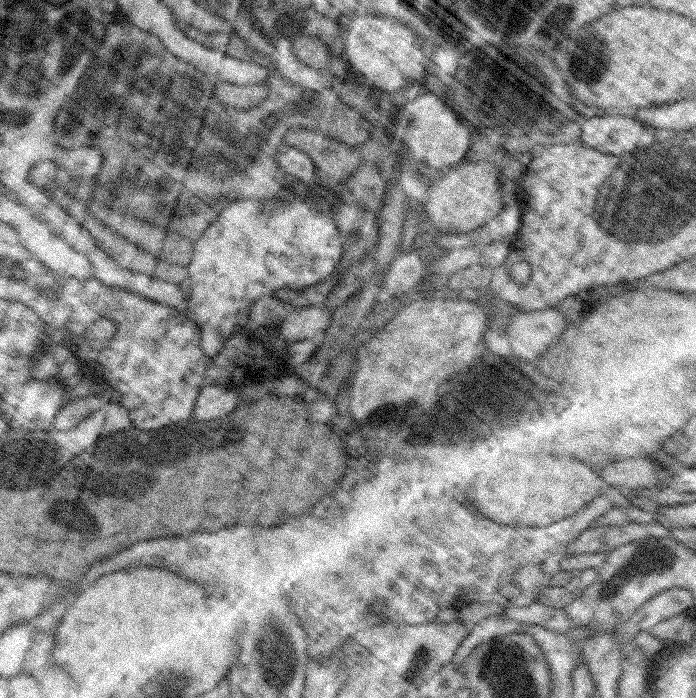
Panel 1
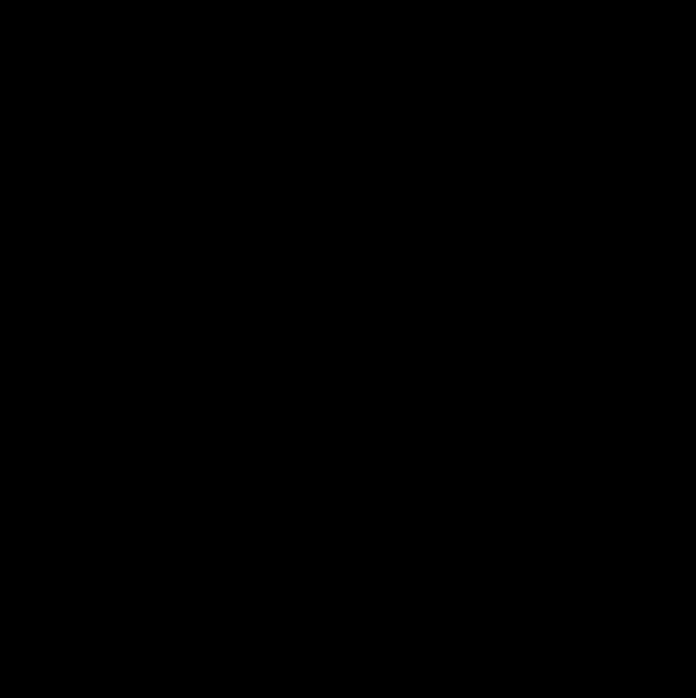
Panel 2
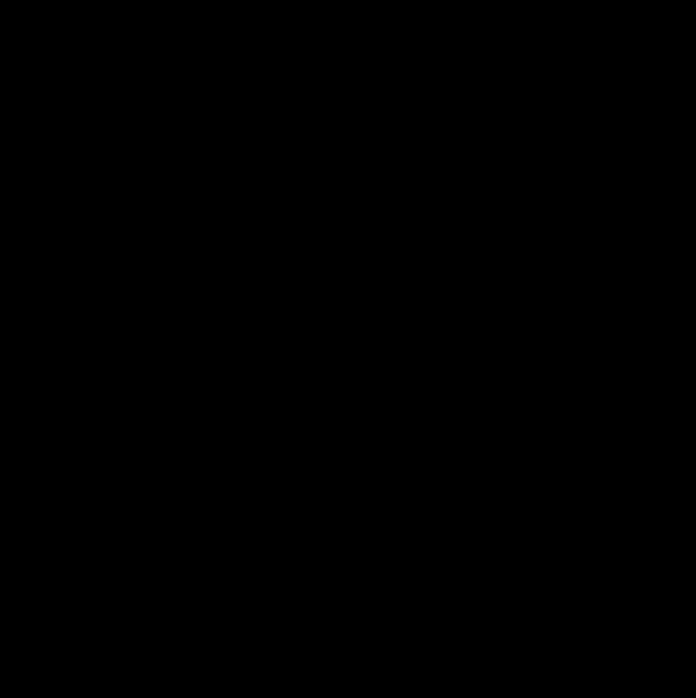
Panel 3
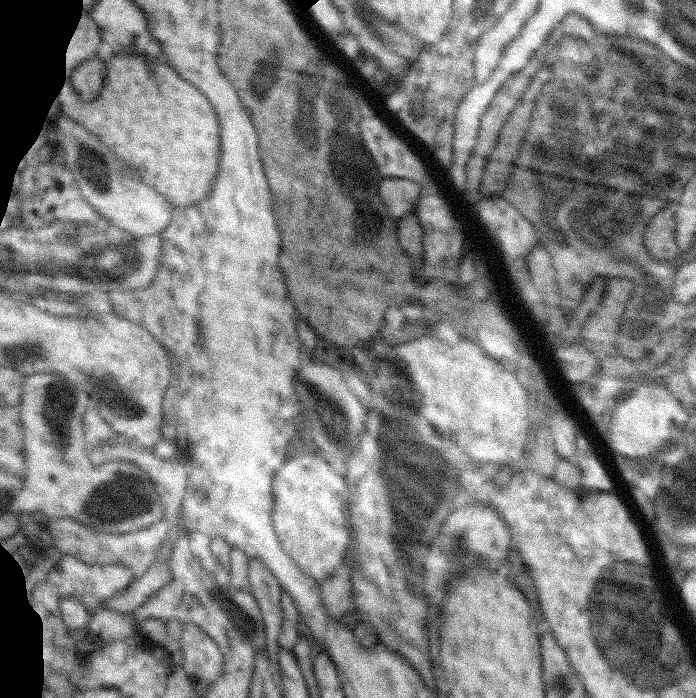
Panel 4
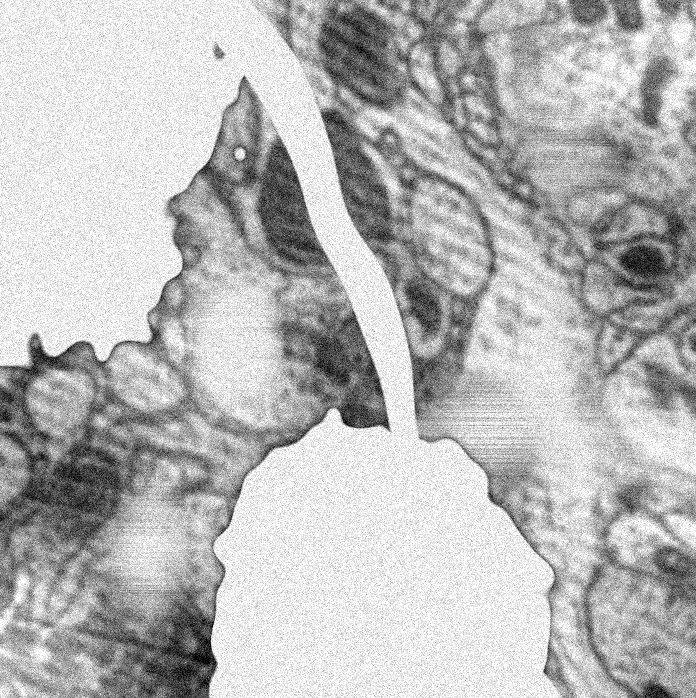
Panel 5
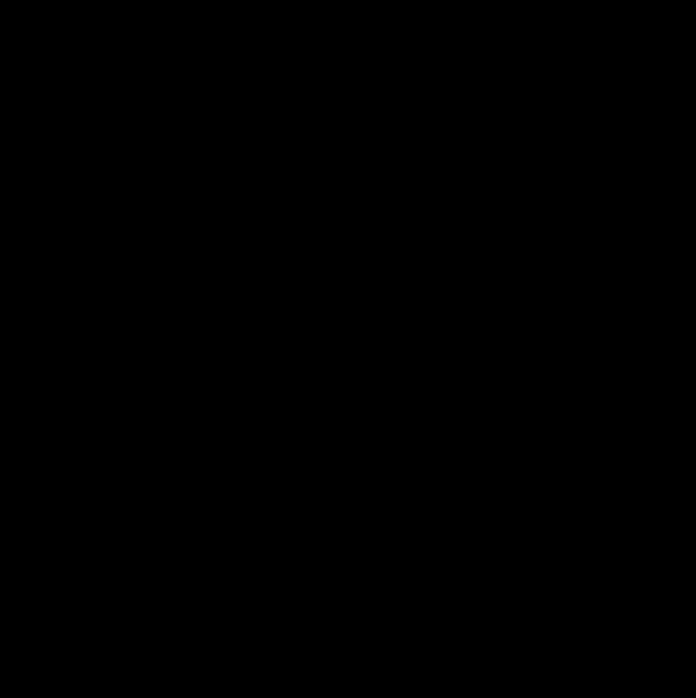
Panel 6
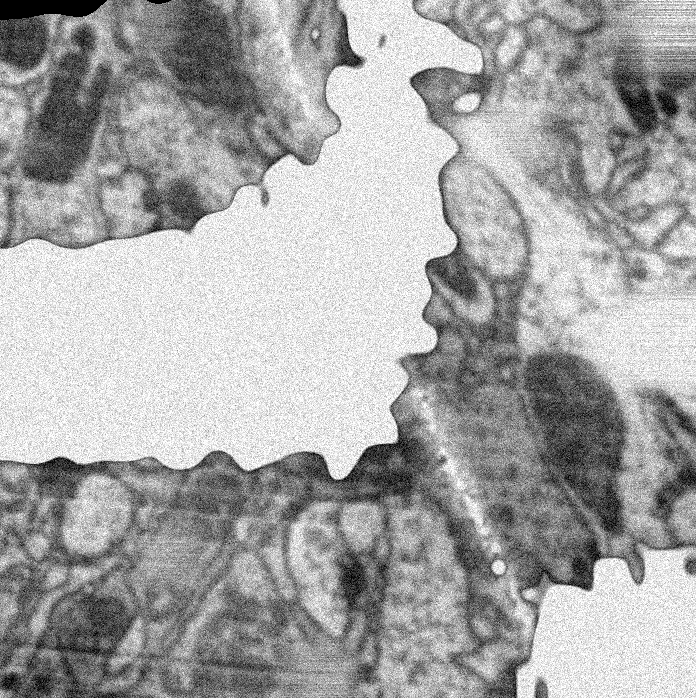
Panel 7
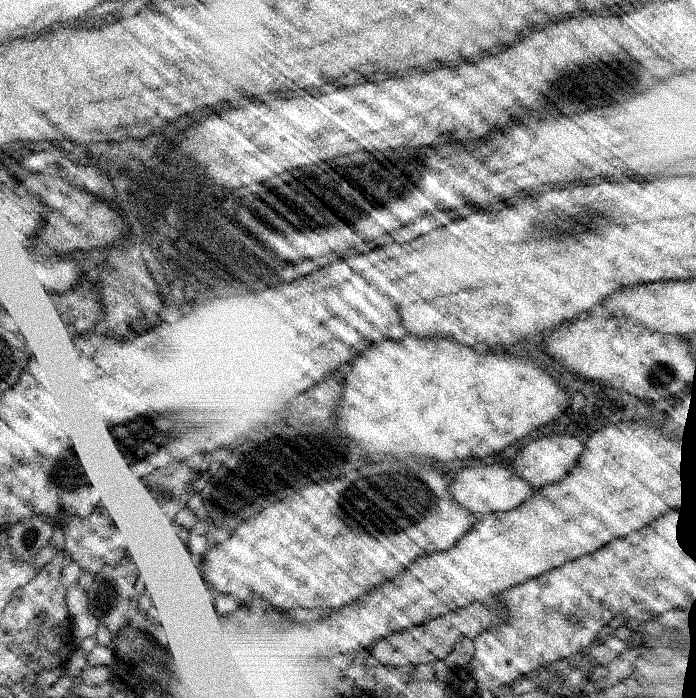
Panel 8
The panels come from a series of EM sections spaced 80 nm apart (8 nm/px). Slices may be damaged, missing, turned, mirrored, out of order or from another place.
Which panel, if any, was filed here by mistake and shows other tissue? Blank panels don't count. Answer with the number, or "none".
8

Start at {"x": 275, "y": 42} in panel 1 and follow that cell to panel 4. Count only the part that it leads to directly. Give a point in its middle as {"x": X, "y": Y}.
{"x": 688, "y": 278}

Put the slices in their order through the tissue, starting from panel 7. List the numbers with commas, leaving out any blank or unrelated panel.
7, 5, 4, 1

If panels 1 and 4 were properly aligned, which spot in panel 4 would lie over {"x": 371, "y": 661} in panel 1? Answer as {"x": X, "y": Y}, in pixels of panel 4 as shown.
{"x": 124, "y": 360}

